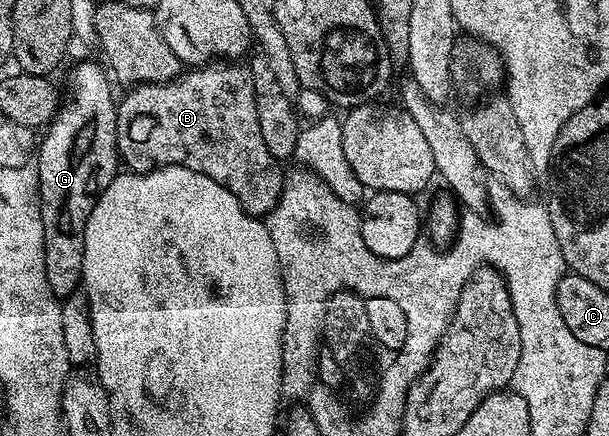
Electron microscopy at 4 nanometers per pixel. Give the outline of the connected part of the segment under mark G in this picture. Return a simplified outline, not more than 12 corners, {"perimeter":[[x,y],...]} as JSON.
{"perimeter":[[92,61],[39,138],[46,283],[81,288],[86,219],[118,172],[118,101]]}

